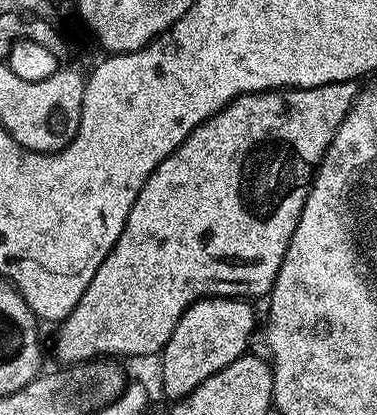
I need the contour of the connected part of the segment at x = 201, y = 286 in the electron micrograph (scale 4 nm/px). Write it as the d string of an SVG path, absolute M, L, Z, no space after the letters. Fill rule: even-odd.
M356 81L336 82L302 90L286 88L265 90L262 94L243 94L234 102L224 106L218 114L212 114L207 121L199 123L187 136L187 140L183 140L183 144L179 144L179 148L171 152L171 156L167 156L163 164L159 164L159 168L152 170L151 176L145 179L143 188L138 189L139 196L135 196L135 204L131 204L131 212L127 216L127 224L119 240L115 240L107 260L99 264L99 272L91 276L91 284L87 284L87 292L83 292L83 300L79 300L71 316L64 318L56 327L57 339L53 342L54 356L61 362L73 362L72 364L84 364L98 356L117 356L113 354L134 354L137 358L145 358L148 354L157 356L165 349L167 340L171 340L171 332L175 332L183 312L187 312L187 308L199 299L215 297L257 300L260 294L261 297L268 295L283 264L283 256L291 244L291 236L299 224L303 204L313 184L313 176L325 159L331 140L335 140L335 132L339 132L347 112L357 100L359 93L357 86Z

